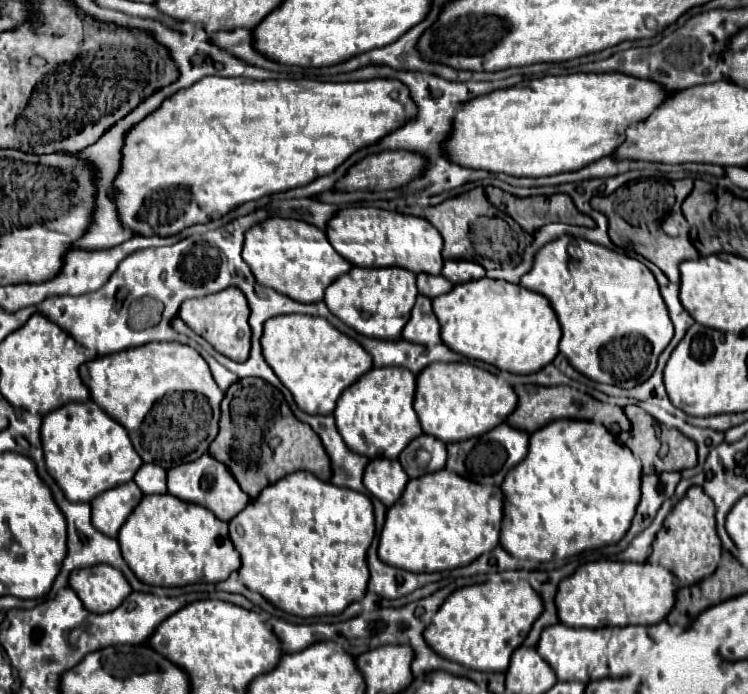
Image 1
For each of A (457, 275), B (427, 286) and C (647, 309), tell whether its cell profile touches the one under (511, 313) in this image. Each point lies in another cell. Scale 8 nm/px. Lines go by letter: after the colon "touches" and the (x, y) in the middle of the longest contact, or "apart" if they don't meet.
A: touches (468, 280)
B: touches (443, 293)
C: touches (551, 308)

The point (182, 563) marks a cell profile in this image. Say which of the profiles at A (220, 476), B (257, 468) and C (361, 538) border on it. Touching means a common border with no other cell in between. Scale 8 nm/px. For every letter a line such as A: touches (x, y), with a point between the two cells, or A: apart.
A: touches (197, 504)
B: apart
C: touches (233, 545)

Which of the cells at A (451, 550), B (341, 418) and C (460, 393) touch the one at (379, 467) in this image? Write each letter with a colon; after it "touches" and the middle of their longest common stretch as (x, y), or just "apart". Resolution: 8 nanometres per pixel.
A: touches (401, 494)
B: touches (383, 457)
C: apart

